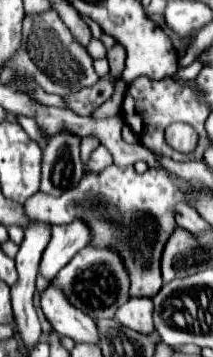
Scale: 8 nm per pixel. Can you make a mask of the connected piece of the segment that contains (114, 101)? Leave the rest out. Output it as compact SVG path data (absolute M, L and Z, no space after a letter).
M117 79L117 81L115 81L115 91L113 91L113 95L107 99L107 103L103 103L99 109L93 111L93 117L105 119L105 117L115 117L115 115L119 115L125 89L127 89L127 85L125 85L121 79Z

